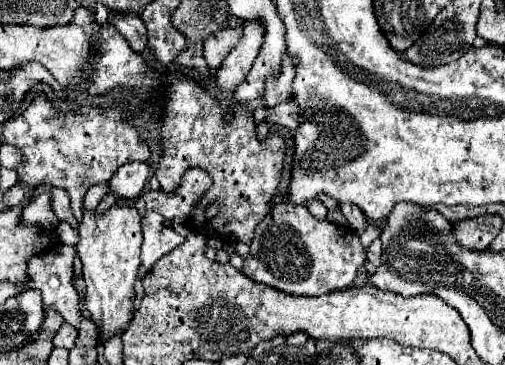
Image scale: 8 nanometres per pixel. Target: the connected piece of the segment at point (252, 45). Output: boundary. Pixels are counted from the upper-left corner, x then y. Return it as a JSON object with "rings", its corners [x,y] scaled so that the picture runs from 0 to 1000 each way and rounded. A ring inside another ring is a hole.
{"rings":[[[481,55],[481,99],[473,104],[473,121],[453,142],[453,153],[430,192],[430,230],[438,236],[438,247],[465,247],[469,230],[481,225],[521,126],[521,99],[521,55]]]}

